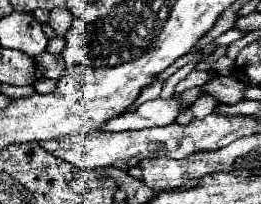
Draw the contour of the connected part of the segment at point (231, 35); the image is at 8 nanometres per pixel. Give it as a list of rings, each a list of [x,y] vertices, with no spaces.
[[[233,28],[233,30],[227,30],[227,32],[223,32],[219,38],[215,38],[211,44],[215,44],[215,46],[227,46],[227,44],[231,44],[231,42],[235,42],[237,38],[241,38],[243,36],[243,32],[241,30],[237,30],[237,28]]]

